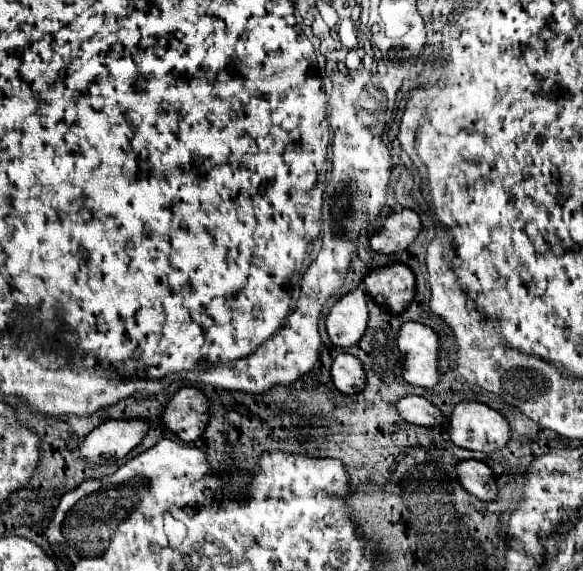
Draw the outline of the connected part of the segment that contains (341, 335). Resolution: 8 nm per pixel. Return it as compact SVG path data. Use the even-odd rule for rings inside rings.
M362 287L340 297L326 315L326 331L336 347L350 347L360 341L366 331L368 307Z

